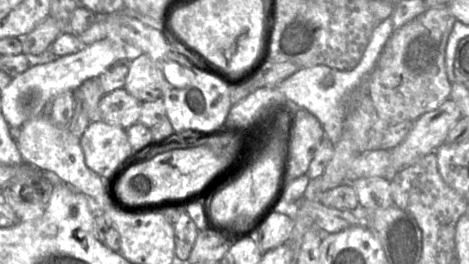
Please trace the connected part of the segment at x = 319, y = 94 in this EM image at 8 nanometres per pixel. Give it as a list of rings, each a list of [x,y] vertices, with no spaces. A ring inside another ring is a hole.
[[[392,16],[381,21],[373,30],[360,62],[351,71],[341,71],[326,65],[300,68],[277,86],[268,86],[267,88],[277,88],[295,107],[305,109],[313,114],[321,123],[325,136],[336,145],[343,137],[344,120],[346,117],[346,96],[373,70],[380,53],[393,31]]]

